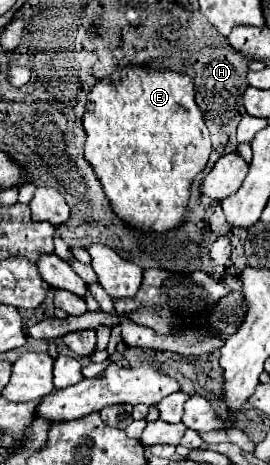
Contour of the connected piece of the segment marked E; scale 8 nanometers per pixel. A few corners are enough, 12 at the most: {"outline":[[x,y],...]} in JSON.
{"outline":[[119,68],[83,116],[125,226],[185,222],[211,140],[193,80]]}

